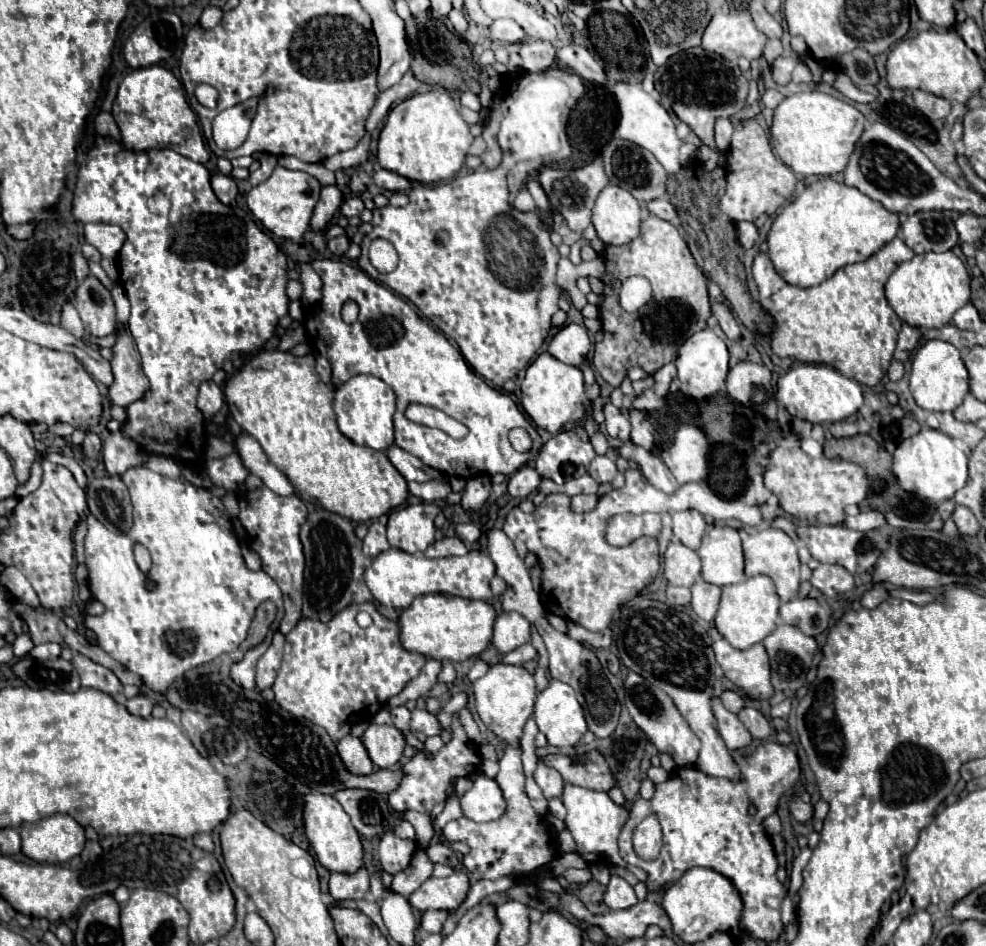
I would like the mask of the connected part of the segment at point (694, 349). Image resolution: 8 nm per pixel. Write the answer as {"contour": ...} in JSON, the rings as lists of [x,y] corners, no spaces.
{"contour":[[[706,327],[696,332],[694,336],[690,336],[678,350],[678,358],[676,358],[682,392],[695,400],[708,398],[716,393],[726,394],[726,378],[730,369],[729,358],[726,344],[714,334],[712,328]]]}

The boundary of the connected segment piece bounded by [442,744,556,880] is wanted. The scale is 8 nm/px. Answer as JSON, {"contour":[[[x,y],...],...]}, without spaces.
{"contour":[[[506,744],[504,756],[500,758],[500,772],[496,776],[498,786],[508,802],[508,808],[500,820],[494,822],[474,822],[466,816],[448,822],[442,828],[442,834],[450,842],[466,842],[470,846],[470,854],[464,856],[464,866],[472,880],[498,880],[510,874],[530,874],[542,866],[546,866],[556,856],[556,836],[546,828],[542,818],[530,806],[530,800],[524,792],[524,770],[520,762],[520,748]]]}

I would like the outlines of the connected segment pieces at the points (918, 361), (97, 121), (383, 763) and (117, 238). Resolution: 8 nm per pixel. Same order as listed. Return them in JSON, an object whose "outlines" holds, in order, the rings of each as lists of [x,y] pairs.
{"outlines":[[[[928,340],[922,344],[912,360],[910,392],[916,404],[924,410],[954,412],[962,404],[962,398],[968,394],[968,370],[960,358],[958,348],[942,340]]],[[[100,111],[98,116],[94,118],[94,130],[100,134],[100,136],[112,136],[114,140],[120,142],[120,130],[114,122],[114,118],[110,112]]],[[[370,724],[362,736],[362,742],[378,768],[392,768],[404,752],[406,740],[394,726]]],[[[86,224],[84,226],[84,238],[88,244],[96,246],[102,260],[100,264],[112,264],[116,260],[118,250],[122,248],[126,234],[120,226],[112,224]]]]}

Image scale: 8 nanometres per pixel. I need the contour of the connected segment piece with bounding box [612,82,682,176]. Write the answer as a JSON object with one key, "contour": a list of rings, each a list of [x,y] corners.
{"contour":[[[618,82],[618,84],[614,84],[612,90],[614,90],[614,94],[620,102],[620,112],[622,112],[620,114],[620,124],[618,124],[618,136],[622,140],[634,142],[634,144],[650,150],[656,156],[656,160],[666,168],[666,172],[670,176],[676,176],[676,172],[680,170],[678,152],[680,152],[682,140],[676,136],[676,128],[674,128],[674,122],[670,118],[670,114],[660,106],[660,102],[656,102],[650,94],[646,94],[640,84]]]}

